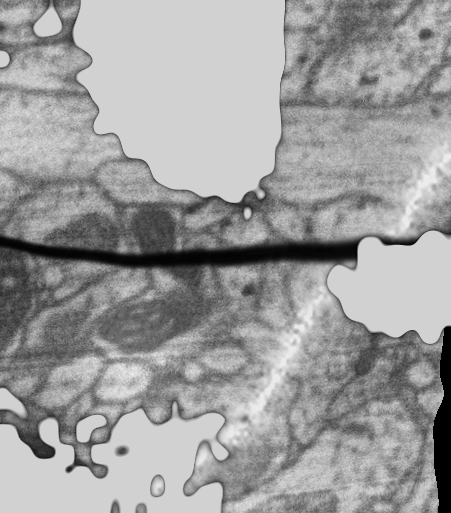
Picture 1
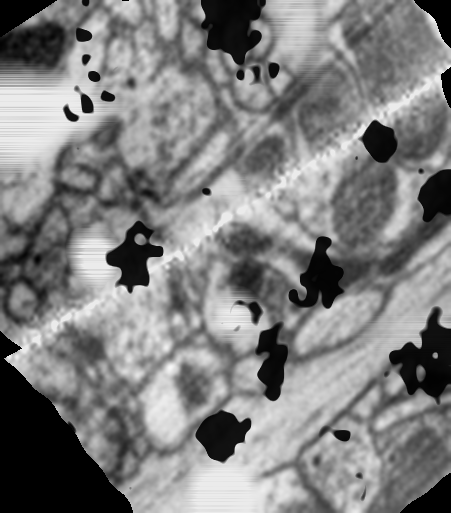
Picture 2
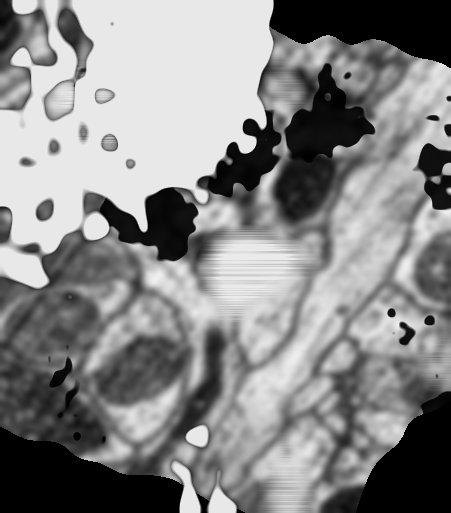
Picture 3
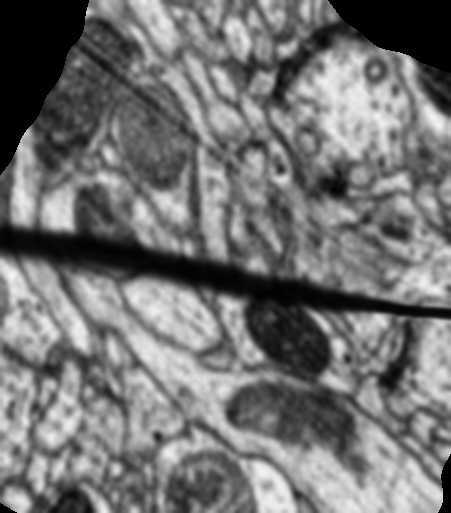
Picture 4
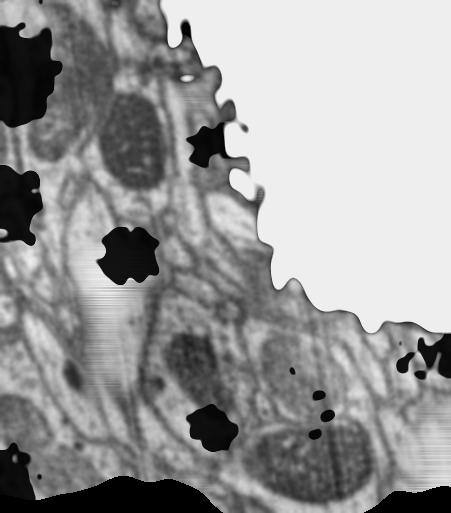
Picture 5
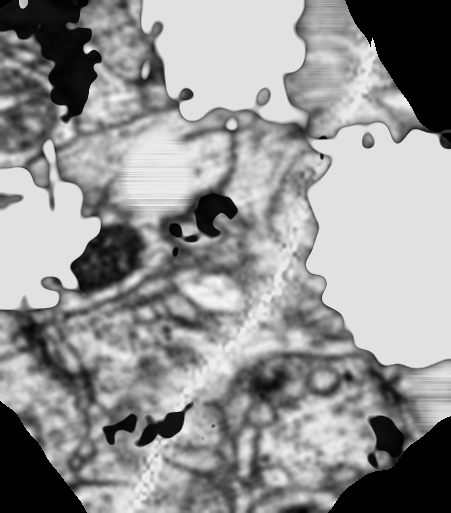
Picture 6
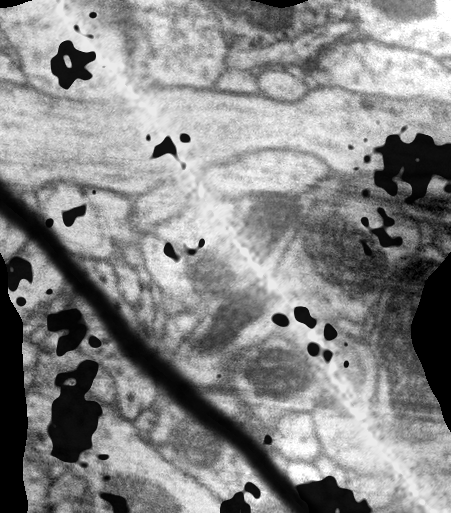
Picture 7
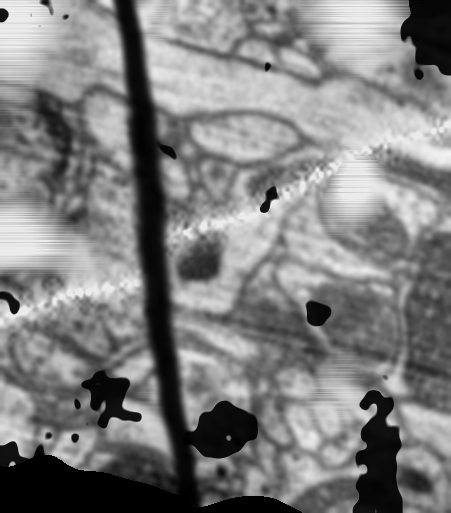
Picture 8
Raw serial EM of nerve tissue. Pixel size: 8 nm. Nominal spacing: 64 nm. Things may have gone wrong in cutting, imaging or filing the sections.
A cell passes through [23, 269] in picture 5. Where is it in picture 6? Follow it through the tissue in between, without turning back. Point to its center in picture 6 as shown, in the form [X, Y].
[106, 100]

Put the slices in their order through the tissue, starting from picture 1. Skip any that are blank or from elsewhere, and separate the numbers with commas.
1, 7, 2, 8, 3, 6, 4, 5

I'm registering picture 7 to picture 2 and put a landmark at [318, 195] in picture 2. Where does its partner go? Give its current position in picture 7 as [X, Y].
[307, 289]

